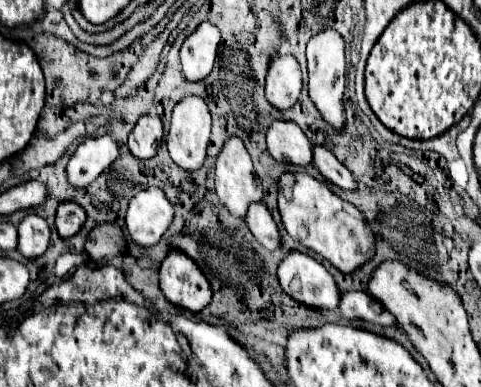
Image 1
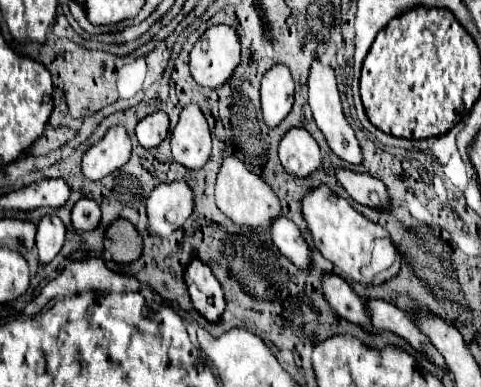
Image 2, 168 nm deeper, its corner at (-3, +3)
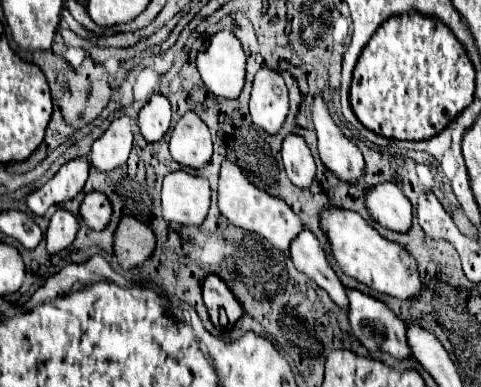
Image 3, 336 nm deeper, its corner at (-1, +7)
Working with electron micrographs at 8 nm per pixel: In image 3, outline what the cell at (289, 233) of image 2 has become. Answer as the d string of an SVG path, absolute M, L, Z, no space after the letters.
M302 228L300 234L292 240L288 254L298 272L306 274L320 288L324 288L342 310L348 308L344 286L338 280L338 276L334 274L332 266L328 264L328 260L324 256L324 250L320 248L318 240L314 238L314 234L308 228Z

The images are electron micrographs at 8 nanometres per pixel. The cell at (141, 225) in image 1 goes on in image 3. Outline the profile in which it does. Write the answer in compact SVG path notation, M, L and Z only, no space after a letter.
M184 170L170 172L162 182L162 216L176 224L202 224L210 208L210 184L206 178Z

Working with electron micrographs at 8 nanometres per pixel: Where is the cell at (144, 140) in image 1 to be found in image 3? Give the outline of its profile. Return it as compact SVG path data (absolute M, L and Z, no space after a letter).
M162 94L152 96L138 114L138 126L148 142L160 140L170 128L170 102Z

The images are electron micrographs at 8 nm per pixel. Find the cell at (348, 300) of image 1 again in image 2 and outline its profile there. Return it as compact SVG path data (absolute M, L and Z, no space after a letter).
M368 300L368 308L372 312L372 320L374 320L374 324L376 324L378 330L390 330L390 332L398 334L416 352L420 352L422 356L426 356L436 366L448 370L444 358L436 352L436 346L430 342L430 338L424 332L420 332L420 328L412 322L410 316L406 316L404 310L396 308L390 302L384 302L384 300Z

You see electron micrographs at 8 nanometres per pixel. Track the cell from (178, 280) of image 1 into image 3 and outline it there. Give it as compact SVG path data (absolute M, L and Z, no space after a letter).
M210 274L206 276L204 284L202 284L202 298L204 304L208 308L210 320L212 324L218 328L218 308L224 308L226 316L228 316L228 326L232 326L240 316L242 316L242 308L238 304L238 300L234 298L234 294L230 292L230 288L224 284L224 280L220 280L218 276Z

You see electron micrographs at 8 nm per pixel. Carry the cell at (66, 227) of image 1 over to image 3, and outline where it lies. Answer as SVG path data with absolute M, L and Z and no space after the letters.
M90 192L84 196L84 202L80 206L80 218L90 230L102 230L110 222L112 206L108 198L100 192Z

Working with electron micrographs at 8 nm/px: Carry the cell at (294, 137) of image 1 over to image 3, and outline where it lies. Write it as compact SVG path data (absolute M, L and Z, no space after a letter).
M288 134L282 142L282 162L290 182L308 188L316 176L316 164L306 140L300 134Z

